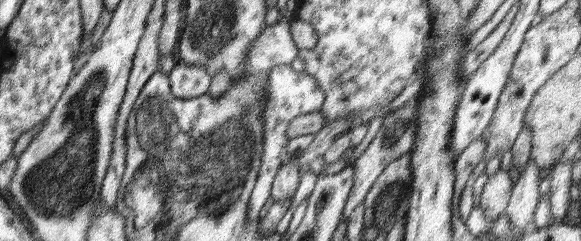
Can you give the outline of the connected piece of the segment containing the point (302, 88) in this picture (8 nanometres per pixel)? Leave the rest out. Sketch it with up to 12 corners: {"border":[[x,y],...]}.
{"border":[[290,65],[270,70],[262,164],[247,204],[261,218],[289,159],[286,128],[321,110],[317,80]]}

